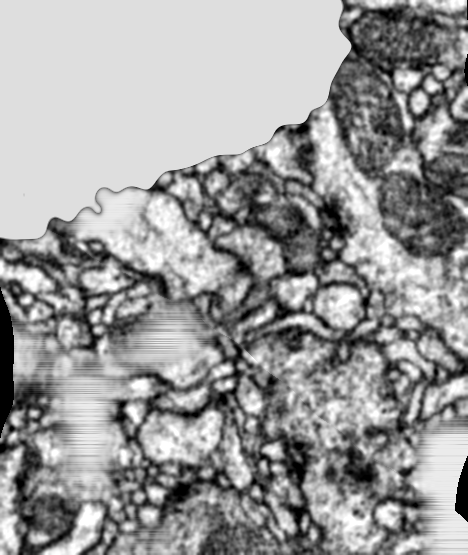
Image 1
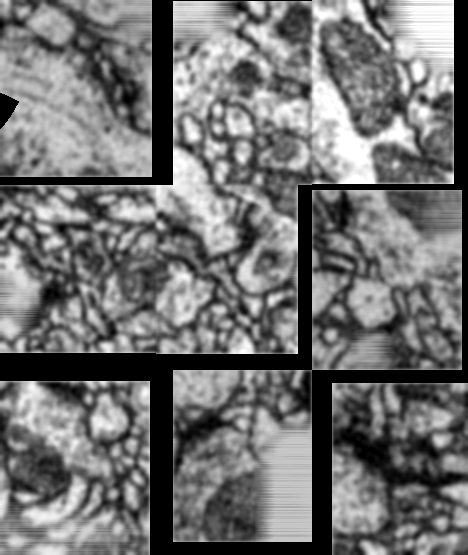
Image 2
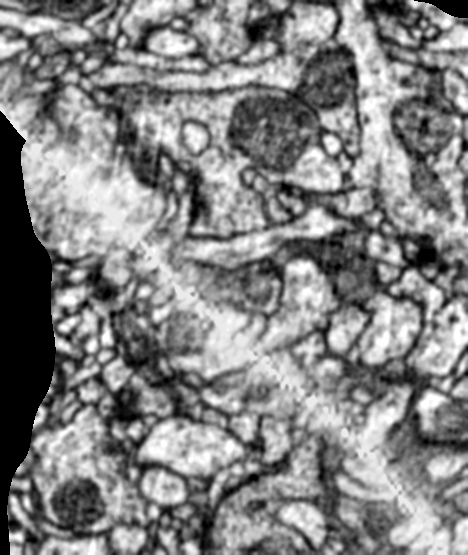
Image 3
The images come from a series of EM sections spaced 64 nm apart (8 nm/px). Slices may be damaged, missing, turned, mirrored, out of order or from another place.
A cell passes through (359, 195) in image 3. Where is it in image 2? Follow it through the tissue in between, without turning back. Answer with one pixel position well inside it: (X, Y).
(292, 154)

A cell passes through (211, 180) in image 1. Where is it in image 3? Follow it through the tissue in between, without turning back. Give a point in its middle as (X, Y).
(279, 214)

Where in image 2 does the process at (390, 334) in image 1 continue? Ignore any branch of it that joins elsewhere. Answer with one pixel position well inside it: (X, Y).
(438, 347)

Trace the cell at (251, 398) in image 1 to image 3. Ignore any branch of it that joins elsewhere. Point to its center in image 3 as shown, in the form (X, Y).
(276, 439)

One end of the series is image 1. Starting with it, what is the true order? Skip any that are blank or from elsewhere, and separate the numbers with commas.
1, 2, 3

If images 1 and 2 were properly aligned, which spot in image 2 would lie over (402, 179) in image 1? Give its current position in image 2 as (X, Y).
(398, 150)

